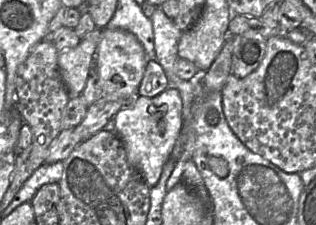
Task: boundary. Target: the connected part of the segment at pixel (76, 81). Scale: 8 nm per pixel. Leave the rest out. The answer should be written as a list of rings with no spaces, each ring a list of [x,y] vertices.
[[[96,26],[78,45],[59,52],[58,68],[69,98],[81,95],[91,71],[94,71],[93,54],[100,36],[101,28]]]

